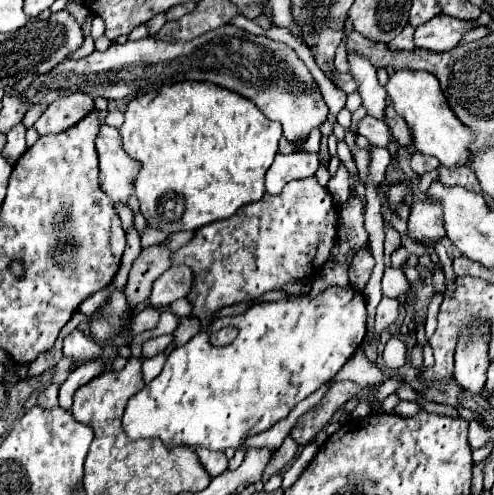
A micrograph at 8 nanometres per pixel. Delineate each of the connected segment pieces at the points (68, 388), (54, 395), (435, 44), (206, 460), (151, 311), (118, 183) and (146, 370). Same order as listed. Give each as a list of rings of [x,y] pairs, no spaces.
[[[88,360],[84,364],[80,364],[70,376],[68,380],[60,386],[60,408],[70,408],[72,406],[72,396],[74,392],[84,386],[86,382],[90,382],[92,378],[96,378],[98,374],[102,374],[106,370],[106,364],[102,360]]]
[[[50,384],[44,392],[40,392],[38,406],[42,406],[42,408],[54,408],[54,406],[58,406],[58,386],[56,384]]]
[[[440,14],[416,28],[414,42],[416,42],[416,46],[420,46],[424,50],[446,52],[446,50],[458,46],[460,38],[472,28],[474,28],[472,22],[454,20],[452,16]]]
[[[196,448],[196,454],[210,476],[218,476],[228,468],[228,460],[226,460],[224,452],[212,452],[208,448]]]
[[[148,306],[130,318],[130,330],[132,330],[132,334],[142,334],[146,330],[156,328],[158,320],[160,320],[160,310]]]
[[[106,124],[100,126],[96,136],[96,152],[100,160],[102,190],[112,198],[112,202],[126,204],[134,190],[134,176],[138,174],[140,164],[124,152],[120,132]]]
[[[158,352],[156,356],[152,356],[152,358],[146,358],[144,362],[142,362],[142,374],[144,374],[144,382],[148,384],[150,380],[154,380],[160,372],[162,372],[162,368],[164,368],[164,362],[166,362],[166,352]]]

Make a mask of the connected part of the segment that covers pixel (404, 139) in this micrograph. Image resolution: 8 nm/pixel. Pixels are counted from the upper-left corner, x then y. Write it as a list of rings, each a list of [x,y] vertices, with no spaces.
[[[388,102],[388,108],[386,108],[386,118],[384,118],[384,122],[388,124],[394,140],[396,140],[400,146],[404,146],[404,148],[412,146],[412,136],[410,136],[410,132],[408,132],[408,126],[404,124],[404,118],[394,112],[394,108],[392,108],[390,102]]]

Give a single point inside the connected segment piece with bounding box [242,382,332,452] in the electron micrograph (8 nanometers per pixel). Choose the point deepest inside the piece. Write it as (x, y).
(272, 438)

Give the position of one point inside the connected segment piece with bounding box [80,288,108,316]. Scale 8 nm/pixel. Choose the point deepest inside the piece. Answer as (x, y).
(88, 307)

